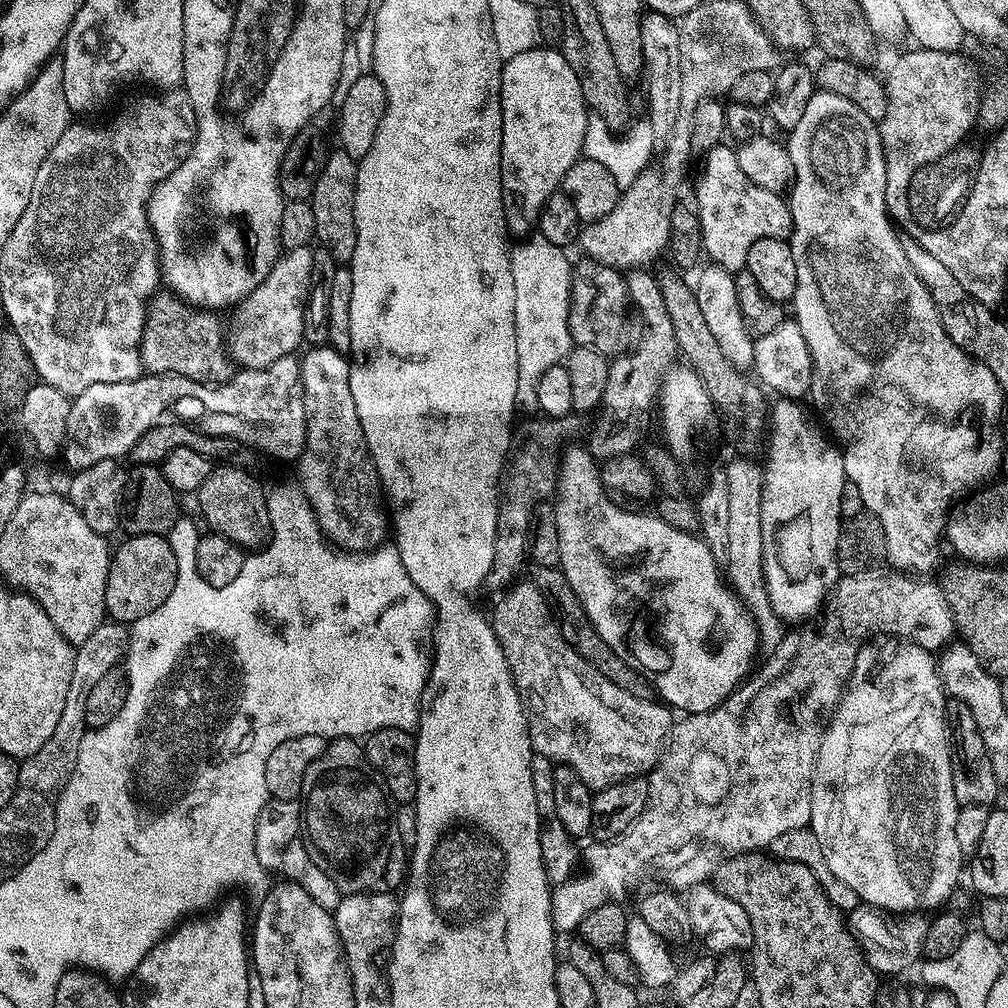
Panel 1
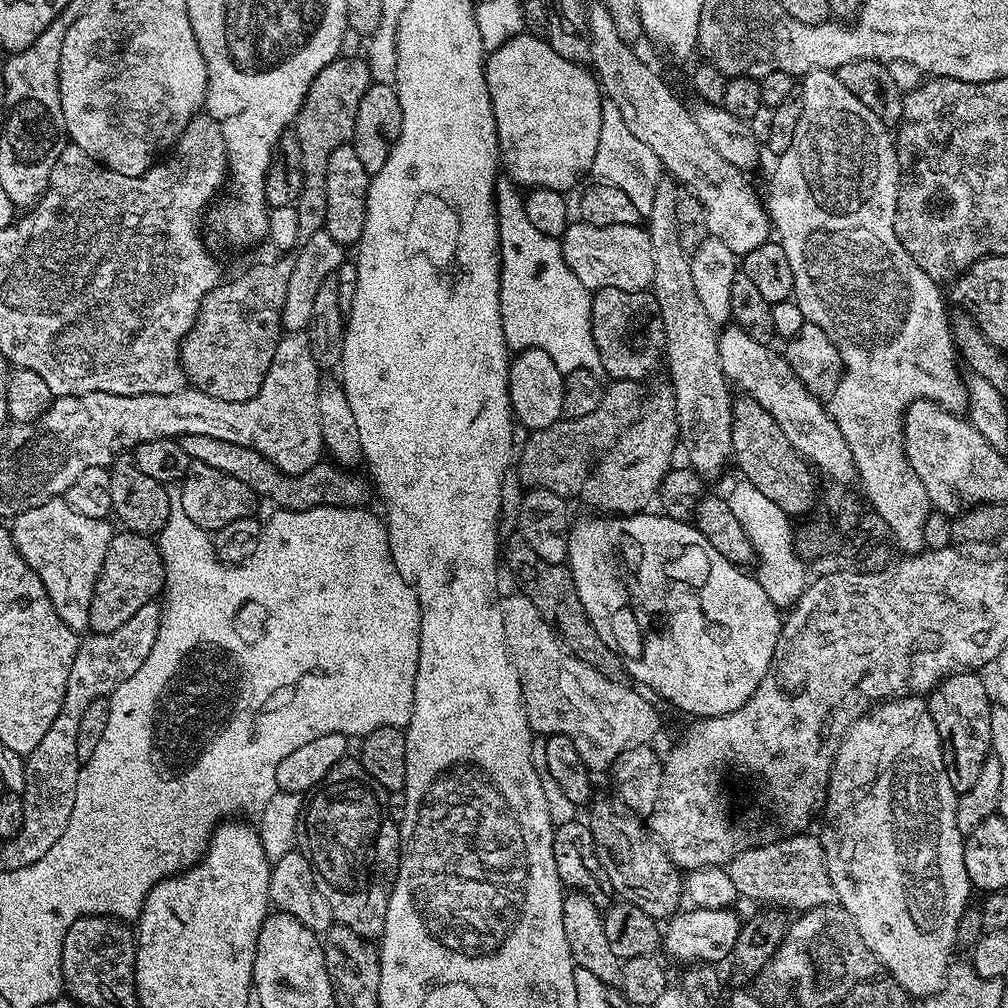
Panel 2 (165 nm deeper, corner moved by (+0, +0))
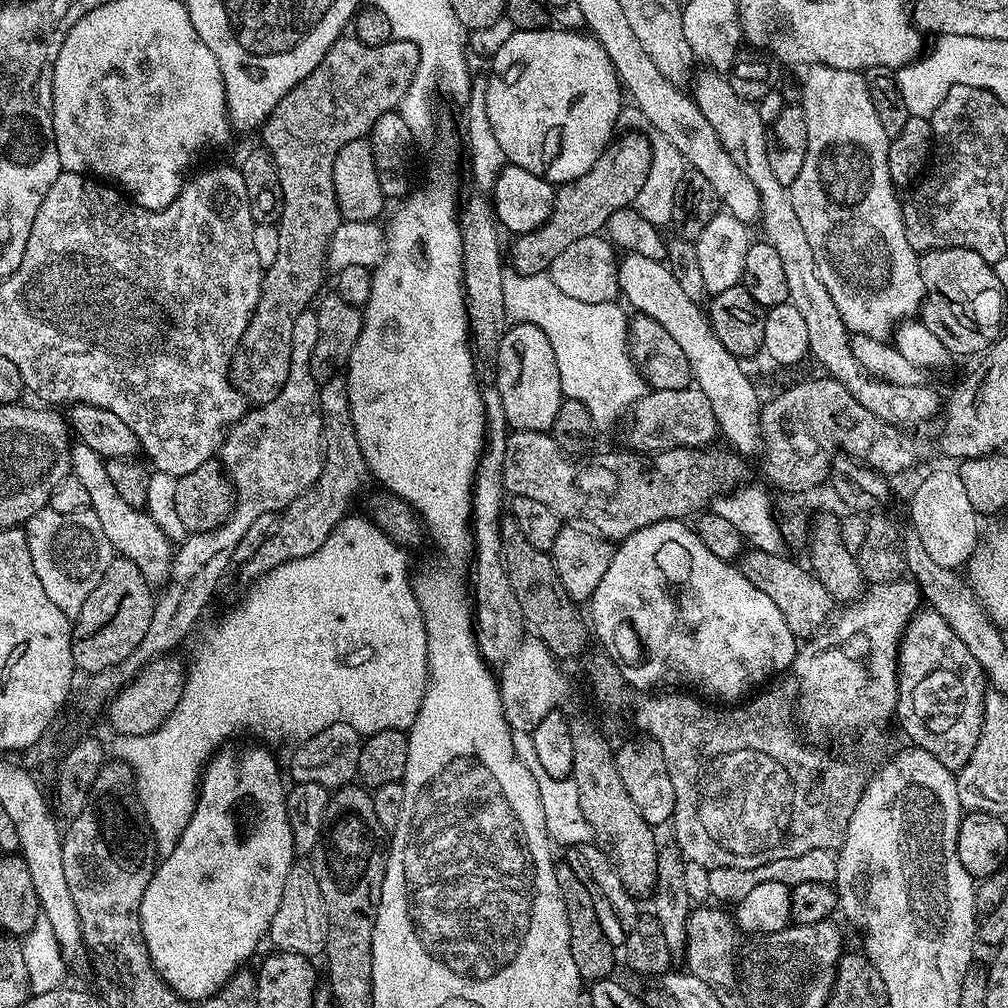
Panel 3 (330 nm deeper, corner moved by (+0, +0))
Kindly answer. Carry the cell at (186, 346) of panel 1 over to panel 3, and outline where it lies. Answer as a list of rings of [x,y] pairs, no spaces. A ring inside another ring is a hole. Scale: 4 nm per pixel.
[[[345,34],[334,42],[334,46],[330,46],[330,50],[326,50],[322,62],[318,62],[318,66],[314,66],[314,70],[310,70],[310,74],[306,74],[306,78],[302,78],[302,82],[298,82],[298,86],[294,86],[294,90],[290,90],[290,94],[286,94],[264,119],[262,144],[272,153],[272,161],[276,164],[284,205],[276,224],[280,239],[278,258],[274,258],[270,267],[263,269],[260,297],[232,359],[232,385],[253,405],[259,406],[278,398],[282,386],[286,386],[286,378],[290,374],[290,338],[294,334],[294,321],[298,319],[298,314],[309,311],[310,305],[322,292],[320,287],[324,284],[328,247],[342,221],[338,198],[334,194],[334,158],[346,142],[365,139],[382,114],[399,109],[419,61],[418,46],[414,46],[414,42],[393,38],[382,46],[366,46],[361,40]]]

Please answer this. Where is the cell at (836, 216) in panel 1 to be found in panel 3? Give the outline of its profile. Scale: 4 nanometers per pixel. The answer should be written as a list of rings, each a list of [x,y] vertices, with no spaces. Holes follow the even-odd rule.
[[[817,64],[807,69],[808,77],[802,80],[802,107],[806,114],[806,162],[802,162],[802,170],[798,178],[790,185],[790,195],[794,214],[798,214],[798,222],[802,222],[802,230],[806,230],[806,238],[810,242],[810,250],[814,250],[814,266],[818,270],[818,278],[822,278],[822,286],[834,298],[834,306],[838,306],[838,314],[842,316],[842,322],[848,327],[849,333],[869,335],[870,338],[887,341],[893,335],[894,325],[901,321],[915,317],[920,311],[920,305],[924,303],[924,283],[920,273],[920,256],[906,242],[906,230],[904,229],[904,209],[901,197],[896,197],[898,188],[893,183],[888,165],[888,145],[890,138],[874,110],[874,102],[870,98],[868,83],[864,81],[864,72],[854,70],[838,70],[834,66]]]

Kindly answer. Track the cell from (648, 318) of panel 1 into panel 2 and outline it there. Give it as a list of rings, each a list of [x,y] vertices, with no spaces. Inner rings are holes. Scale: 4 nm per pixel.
[[[671,387],[660,388],[652,397],[643,401],[638,415],[631,428],[627,428],[619,440],[603,453],[602,459],[589,472],[582,499],[588,504],[597,504],[599,511],[604,514],[619,514],[621,516],[635,516],[649,507],[648,503],[657,499],[661,481],[668,469],[673,467],[672,455],[678,452],[680,427],[676,421],[676,399],[672,397]]]

